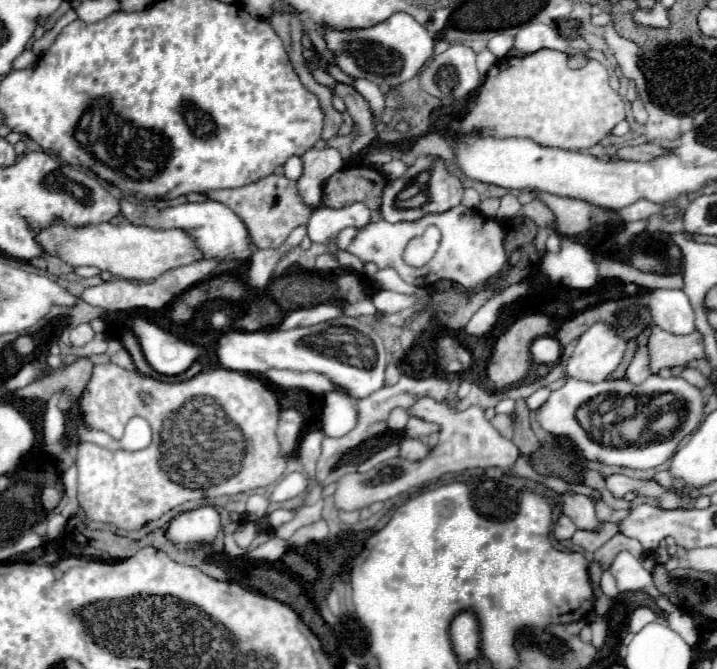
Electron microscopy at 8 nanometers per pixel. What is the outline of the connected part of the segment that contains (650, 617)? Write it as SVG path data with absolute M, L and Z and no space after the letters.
M638 608L638 610L634 610L634 614L632 614L632 618L630 618L628 630L636 634L636 632L640 632L646 624L654 622L656 618L658 618L658 614L656 614L656 612L652 612L650 608Z

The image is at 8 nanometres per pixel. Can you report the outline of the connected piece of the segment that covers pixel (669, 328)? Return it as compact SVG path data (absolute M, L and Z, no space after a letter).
M652 290L648 310L656 326L672 334L692 334L696 330L694 310L682 290Z

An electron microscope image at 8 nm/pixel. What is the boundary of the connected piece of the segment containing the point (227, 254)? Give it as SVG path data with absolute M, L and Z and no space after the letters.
M120 200L122 214L132 224L144 224L150 228L180 228L188 232L196 244L200 244L200 250L204 252L204 258L232 258L232 260L248 260L250 258L250 246L248 246L248 228L240 220L238 214L234 214L228 206L208 200L208 202L196 202L196 204L180 204L166 210L158 210L152 204L132 204L128 200Z

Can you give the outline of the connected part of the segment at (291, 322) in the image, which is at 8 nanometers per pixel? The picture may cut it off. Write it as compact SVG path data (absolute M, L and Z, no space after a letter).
M318 304L312 308L298 308L290 312L278 326L278 330L292 330L292 328L302 328L302 326L316 326L328 320L334 320L340 316L342 310L336 308L334 304Z

